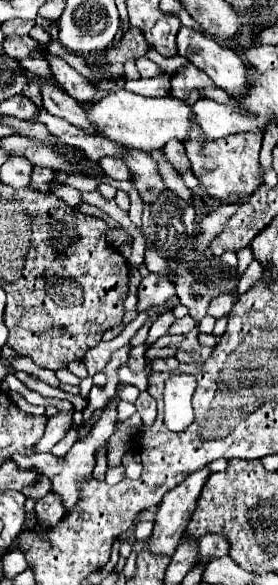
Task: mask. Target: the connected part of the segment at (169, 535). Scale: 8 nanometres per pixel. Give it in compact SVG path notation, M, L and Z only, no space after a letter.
M207 466L201 468L201 470L195 470L195 472L189 474L177 488L173 488L173 490L169 490L169 492L165 494L165 498L163 498L163 502L161 502L161 506L159 506L159 510L157 510L157 522L155 522L155 528L153 528L155 534L153 534L149 540L145 540L145 542L135 542L135 552L147 548L147 550L153 550L155 554L169 554L169 556L173 556L177 544L179 544L181 538L183 538L183 532L187 530L189 518L191 518L191 514L193 514L193 510L195 510L195 506L197 506L201 488L203 488L203 484L207 482L209 474L211 474L211 470L209 470Z

